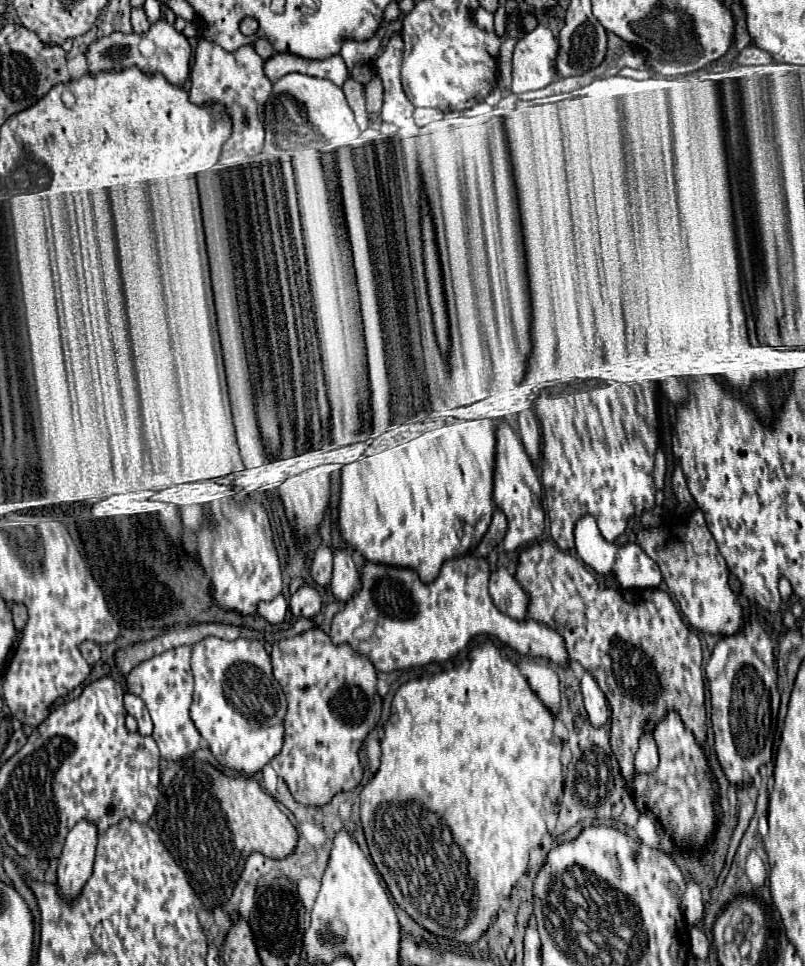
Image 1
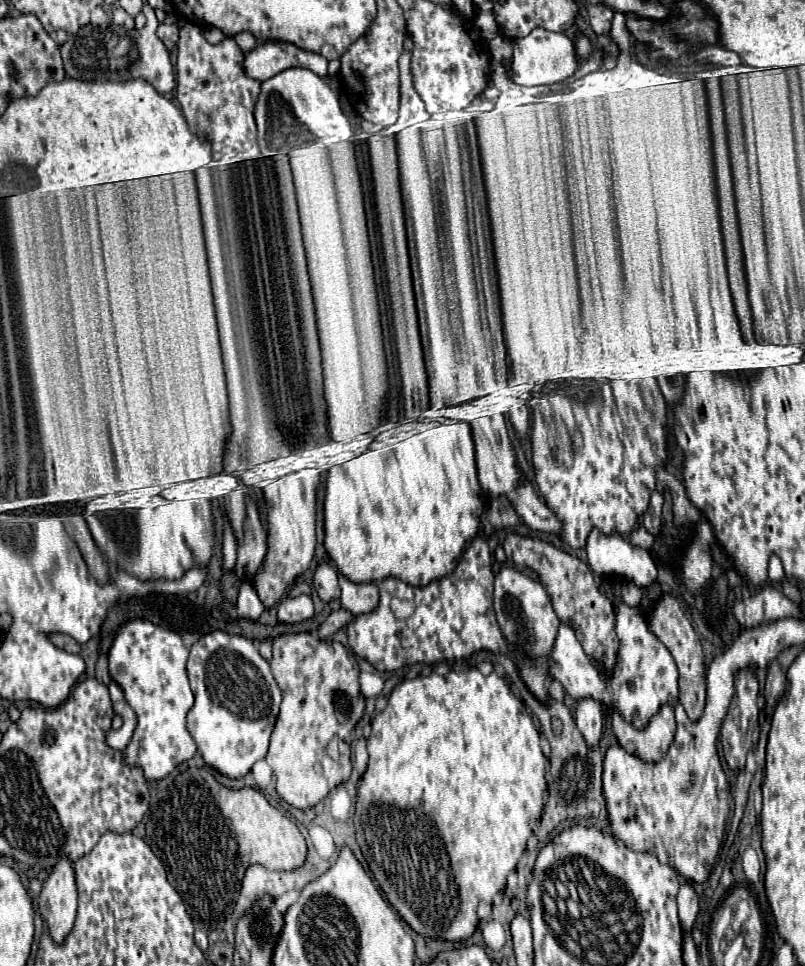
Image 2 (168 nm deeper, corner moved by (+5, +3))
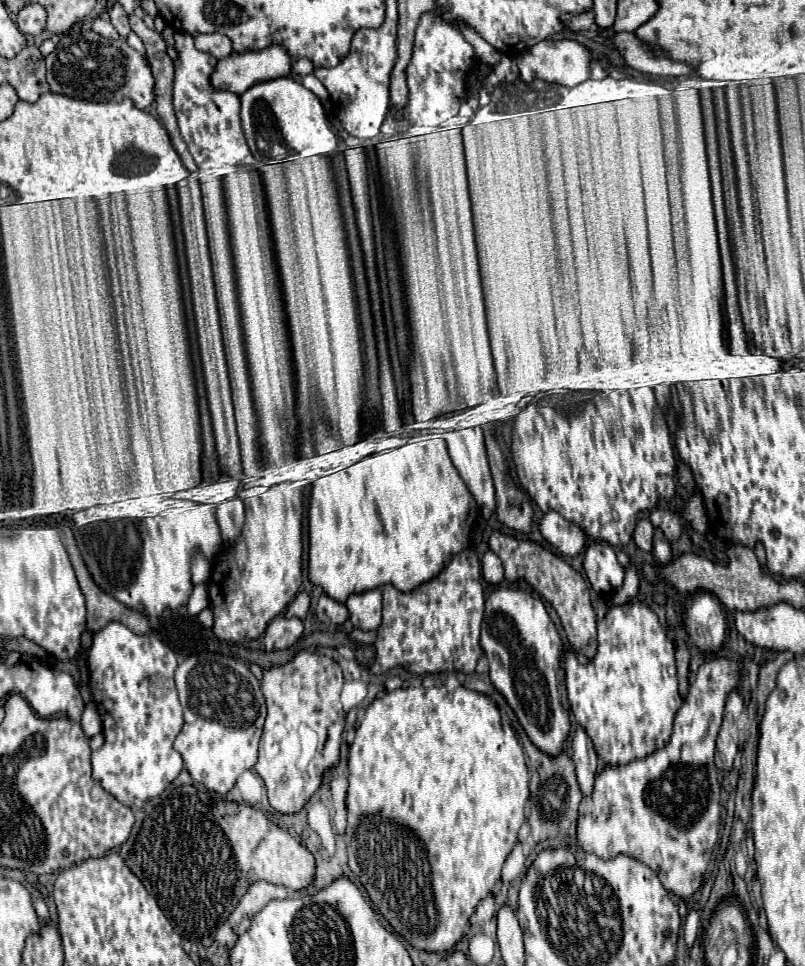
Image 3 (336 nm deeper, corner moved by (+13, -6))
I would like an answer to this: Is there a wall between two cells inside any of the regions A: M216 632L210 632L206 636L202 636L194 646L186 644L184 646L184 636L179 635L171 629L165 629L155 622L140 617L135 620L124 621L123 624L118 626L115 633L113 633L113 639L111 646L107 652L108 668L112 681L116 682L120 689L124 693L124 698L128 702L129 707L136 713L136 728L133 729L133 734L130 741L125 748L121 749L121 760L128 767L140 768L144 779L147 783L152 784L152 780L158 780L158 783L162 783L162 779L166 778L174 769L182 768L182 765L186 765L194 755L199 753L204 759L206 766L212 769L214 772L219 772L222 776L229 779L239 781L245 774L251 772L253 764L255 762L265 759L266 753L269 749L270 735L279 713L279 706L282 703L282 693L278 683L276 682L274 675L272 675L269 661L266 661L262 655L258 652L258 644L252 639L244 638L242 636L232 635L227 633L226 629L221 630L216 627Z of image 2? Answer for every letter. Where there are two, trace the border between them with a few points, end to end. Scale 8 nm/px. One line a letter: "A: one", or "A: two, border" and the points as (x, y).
A: two, border (189, 646), (185, 669), (194, 701), (186, 714), (186, 726), (195, 742), (197, 752)

